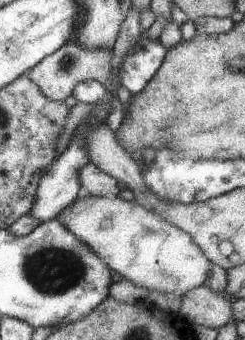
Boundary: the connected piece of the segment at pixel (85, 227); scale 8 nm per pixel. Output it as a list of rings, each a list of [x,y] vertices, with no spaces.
[[[83,196],[78,197],[71,206],[68,206],[59,214],[63,224],[79,236],[105,260],[115,272],[121,274],[125,279],[138,286],[143,286],[149,291],[163,291],[175,293],[179,296],[189,292],[191,288],[197,288],[207,282],[213,270],[212,260],[203,252],[203,249],[193,240],[185,230],[177,225],[171,224],[158,212],[141,206],[137,201],[126,201],[119,197],[108,196]]]

